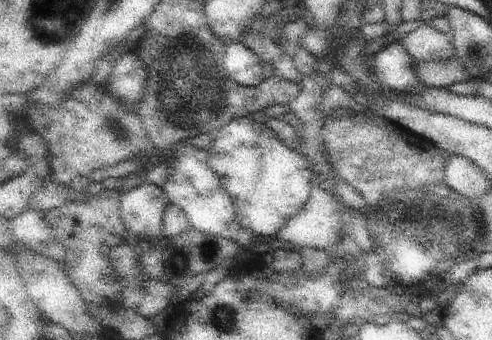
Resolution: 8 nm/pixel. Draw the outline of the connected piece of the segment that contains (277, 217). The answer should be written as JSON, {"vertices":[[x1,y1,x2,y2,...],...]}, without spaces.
{"vertices":[[236,117,233,118,229,123,226,123,219,131,218,134,213,138,213,141,210,143,209,155,207,156,208,164,211,166,211,169,218,175,218,178,222,181,224,188,228,191,228,194,232,197,235,213,237,216,237,221,240,223,242,228,248,228,252,230,255,234,255,237,258,236,268,236,276,241,276,236,279,234,280,229,284,228,284,225,288,222,289,218,295,217,309,201,311,195,311,186,313,183,313,177,315,176,316,170,314,169,313,162,310,160,309,156,306,156,302,151,295,148,290,148,279,136,278,133,275,133,274,129,271,129,266,123,257,122,252,119,252,117]]}

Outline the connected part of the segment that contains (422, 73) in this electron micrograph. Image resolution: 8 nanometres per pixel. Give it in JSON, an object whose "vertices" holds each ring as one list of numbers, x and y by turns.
{"vertices":[[455,59,438,60,431,63,416,62,415,72,424,85,433,87,449,87,455,82,470,79,468,71]]}

